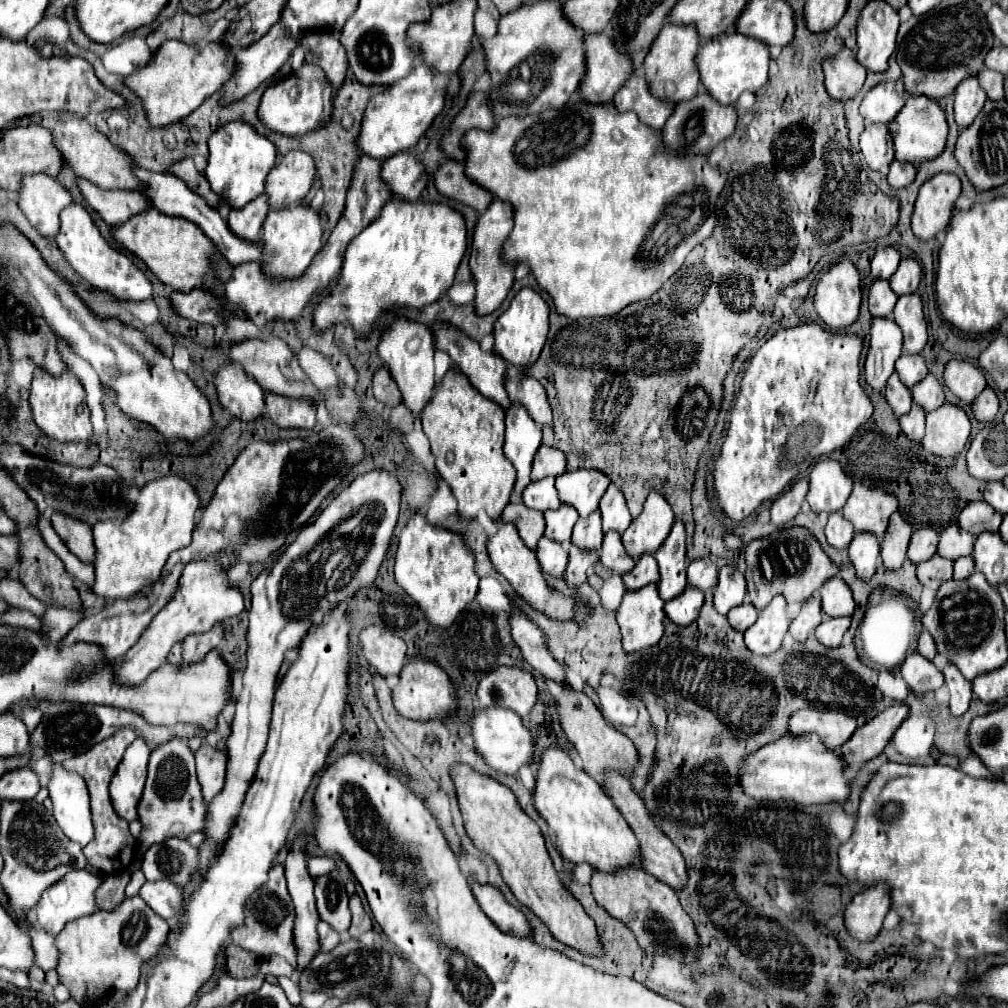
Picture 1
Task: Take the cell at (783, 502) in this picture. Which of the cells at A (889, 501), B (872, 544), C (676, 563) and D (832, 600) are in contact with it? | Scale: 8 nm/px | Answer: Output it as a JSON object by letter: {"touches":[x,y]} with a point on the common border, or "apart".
{"A":"apart","B":"apart","C":"apart","D":"apart"}

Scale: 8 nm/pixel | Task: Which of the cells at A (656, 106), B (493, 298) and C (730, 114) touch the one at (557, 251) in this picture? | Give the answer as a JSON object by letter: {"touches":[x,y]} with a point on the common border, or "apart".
{"A":{"touches":[637,116]},"B":{"touches":[509,232]},"C":{"touches":[678,153]}}

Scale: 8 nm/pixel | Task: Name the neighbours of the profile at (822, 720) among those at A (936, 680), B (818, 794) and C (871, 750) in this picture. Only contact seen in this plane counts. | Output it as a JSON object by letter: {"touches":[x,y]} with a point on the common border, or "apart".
{"A":"apart","B":{"touches":[818,736]},"C":{"touches":[849,738]}}

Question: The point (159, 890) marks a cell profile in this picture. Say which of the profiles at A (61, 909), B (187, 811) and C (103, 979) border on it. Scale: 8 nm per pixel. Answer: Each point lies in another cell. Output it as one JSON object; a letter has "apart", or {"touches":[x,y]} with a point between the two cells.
{"A":"apart","B":"apart","C":{"touches":[154,910]}}

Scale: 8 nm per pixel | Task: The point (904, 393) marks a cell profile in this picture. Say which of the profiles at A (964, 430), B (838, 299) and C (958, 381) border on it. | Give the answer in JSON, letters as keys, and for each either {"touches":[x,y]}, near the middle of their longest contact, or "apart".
{"A":"apart","B":"apart","C":"apart"}

